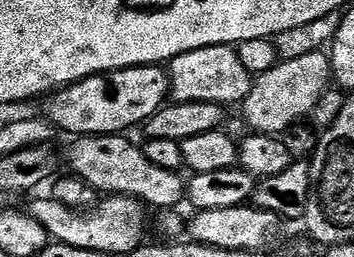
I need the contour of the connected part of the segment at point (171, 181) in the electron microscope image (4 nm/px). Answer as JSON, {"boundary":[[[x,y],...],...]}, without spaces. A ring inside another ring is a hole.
{"boundary":[[[95,135],[82,137],[70,149],[70,169],[73,176],[87,181],[102,195],[135,197],[143,206],[155,205],[158,211],[177,210],[186,195],[186,181],[181,172],[156,167],[148,163],[141,148],[133,145],[126,135]]]}

